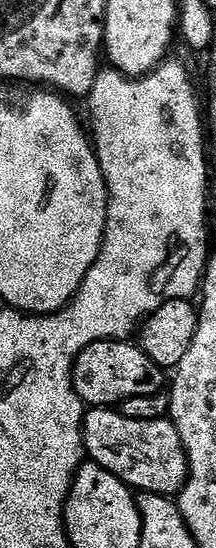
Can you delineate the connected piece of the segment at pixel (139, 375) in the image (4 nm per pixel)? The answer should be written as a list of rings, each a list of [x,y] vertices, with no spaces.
[[[104,340],[100,344],[92,344],[80,355],[80,359],[76,364],[76,371],[74,373],[74,383],[76,386],[76,392],[80,395],[81,400],[85,405],[91,406],[93,409],[103,408],[105,406],[119,406],[124,403],[125,400],[130,400],[135,396],[158,396],[165,391],[166,380],[164,384],[164,376],[166,376],[165,369],[158,367],[154,361],[148,356],[148,353],[144,351],[143,347],[132,345],[132,342],[121,342],[118,340]]]

